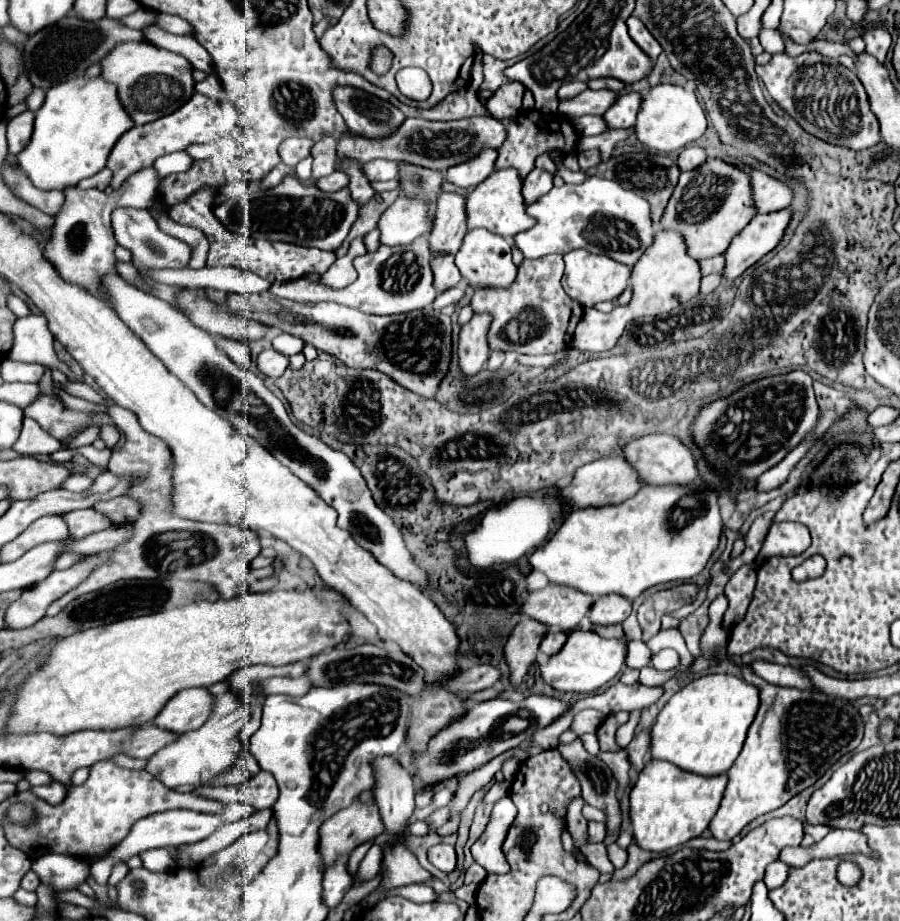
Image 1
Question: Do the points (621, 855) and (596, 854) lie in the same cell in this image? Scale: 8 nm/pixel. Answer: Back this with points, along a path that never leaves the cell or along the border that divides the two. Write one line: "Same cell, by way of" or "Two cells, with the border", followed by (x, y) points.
Two cells, with the border (607, 847), (609, 860), (613, 863), (613, 866), (616, 869)

